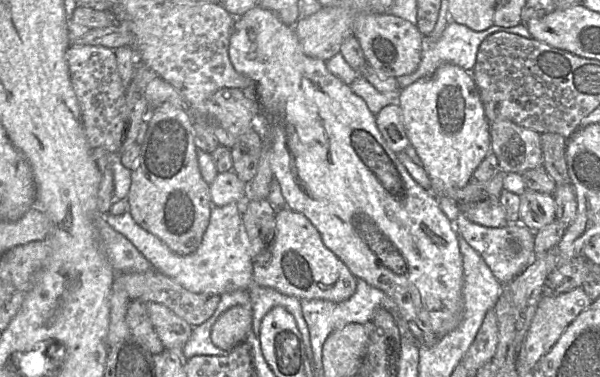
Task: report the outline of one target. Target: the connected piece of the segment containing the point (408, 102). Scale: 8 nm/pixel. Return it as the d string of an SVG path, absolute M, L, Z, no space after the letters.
M443 64L430 76L401 89L398 105L410 144L432 182L430 191L447 196L446 191L464 188L491 152L490 123L472 73L455 64Z

